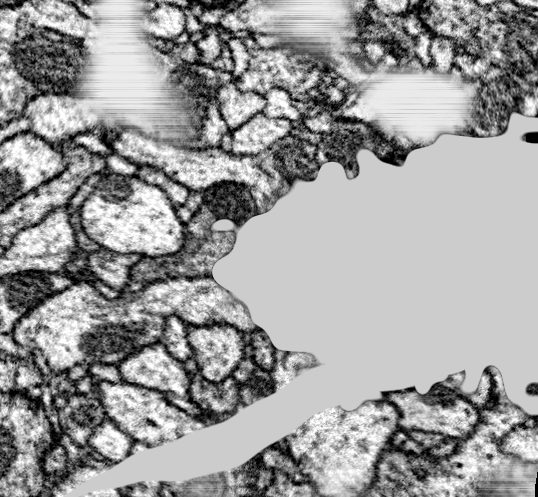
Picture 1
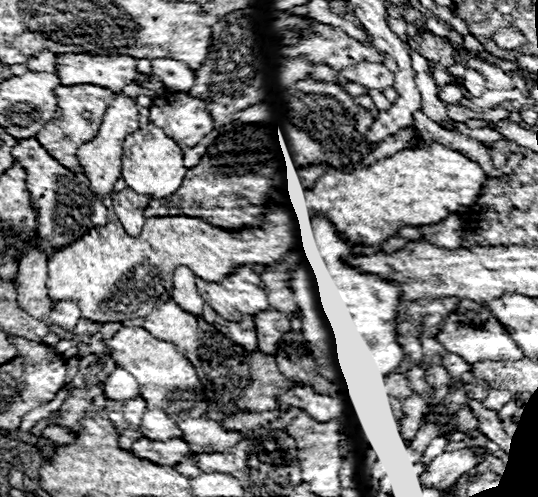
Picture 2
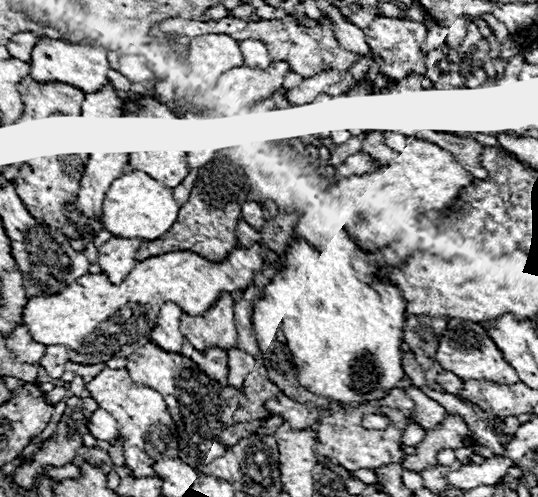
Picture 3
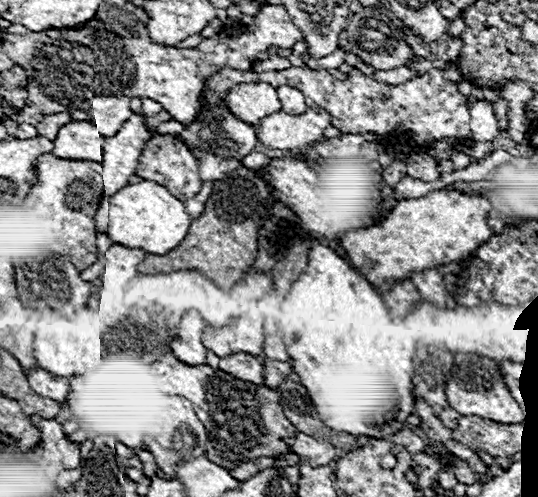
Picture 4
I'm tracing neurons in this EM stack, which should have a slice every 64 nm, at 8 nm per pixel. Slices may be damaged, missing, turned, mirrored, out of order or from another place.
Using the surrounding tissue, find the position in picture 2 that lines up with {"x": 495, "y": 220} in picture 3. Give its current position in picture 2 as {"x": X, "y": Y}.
{"x": 521, "y": 215}

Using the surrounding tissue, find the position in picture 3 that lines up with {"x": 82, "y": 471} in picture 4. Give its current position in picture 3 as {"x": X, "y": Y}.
{"x": 51, "y": 431}

